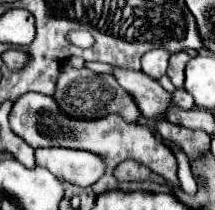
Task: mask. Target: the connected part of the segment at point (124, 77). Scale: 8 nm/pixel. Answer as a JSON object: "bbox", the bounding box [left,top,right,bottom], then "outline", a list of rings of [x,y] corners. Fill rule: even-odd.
{"bbox":[113,67,171,119],"outline":[[[115,67],[113,75],[119,85],[135,97],[135,103],[139,105],[143,117],[155,119],[167,111],[171,95],[155,79],[147,77],[143,71],[131,71],[121,67]]]}

